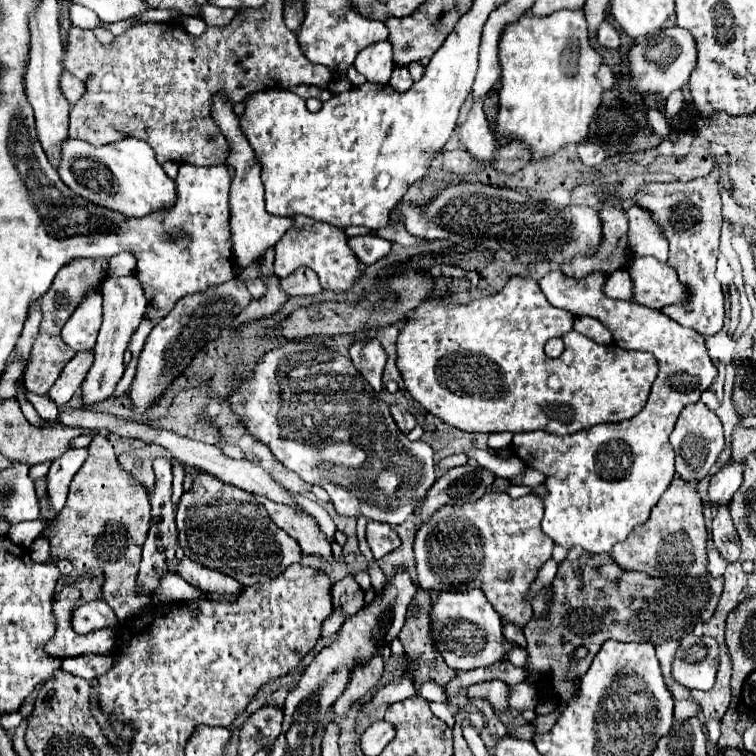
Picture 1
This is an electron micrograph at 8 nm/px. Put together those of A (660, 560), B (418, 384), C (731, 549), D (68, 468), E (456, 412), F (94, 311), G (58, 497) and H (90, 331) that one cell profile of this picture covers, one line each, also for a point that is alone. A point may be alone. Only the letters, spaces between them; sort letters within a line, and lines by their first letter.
A
B E
C
D G
F H

